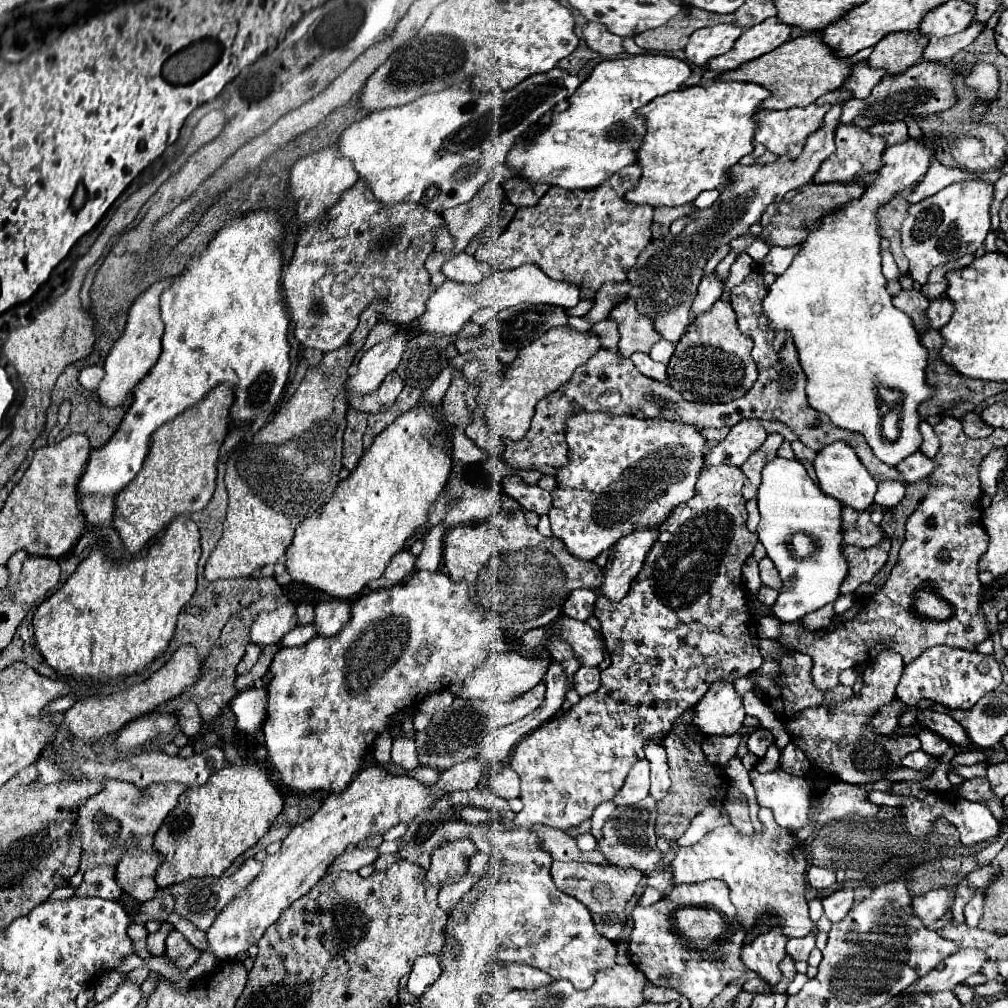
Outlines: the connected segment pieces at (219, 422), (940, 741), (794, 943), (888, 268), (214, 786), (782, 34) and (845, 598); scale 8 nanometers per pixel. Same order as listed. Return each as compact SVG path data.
M218 384L200 402L154 432L142 472L116 496L114 526L128 552L140 552L172 518L198 512L210 502L216 488L216 462L228 434L232 404L234 388L230 384Z
M918 728L916 736L922 742L922 750L932 754L932 756L936 756L936 758L940 758L950 748L948 740L944 740L942 736L936 736L936 732L932 732L928 728Z
M808 934L802 938L791 938L786 944L786 953L794 962L807 961L810 952L814 950L814 940L816 940L814 934Z
M884 244L884 248L882 248L882 272L884 272L884 276L886 276L888 280L900 282L898 266L896 266L896 262L894 262L894 258L892 258L892 254L890 254L890 248L888 248L886 244Z
M226 764L214 772L206 784L188 788L178 806L166 816L154 836L154 848L174 862L176 882L202 876L222 876L224 870L268 830L272 820L282 812L284 802L264 768L258 764Z
M768 18L752 28L748 28L732 46L730 52L716 56L708 62L708 68L714 72L730 72L740 68L742 64L772 52L780 44L790 40L790 26L778 22L778 18Z
M840 594L834 604L835 614L843 614L846 610L850 609L855 601L854 595L851 594Z

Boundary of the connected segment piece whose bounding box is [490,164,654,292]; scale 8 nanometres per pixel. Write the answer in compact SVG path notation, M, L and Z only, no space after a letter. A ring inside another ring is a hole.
M632 164L592 190L552 186L536 206L516 210L508 228L492 242L490 264L496 270L512 270L532 262L550 278L576 284L580 290L590 290L592 284L592 292L606 282L624 282L640 252L652 242L654 208L624 200L624 194L638 186L640 176L640 164Z

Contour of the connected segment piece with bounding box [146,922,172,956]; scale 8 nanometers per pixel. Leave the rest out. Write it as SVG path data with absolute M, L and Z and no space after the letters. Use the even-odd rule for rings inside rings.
M162 922L160 930L156 934L148 934L146 942L148 942L148 952L150 956L162 956L164 954L164 940L166 936L172 932L172 926L168 922Z

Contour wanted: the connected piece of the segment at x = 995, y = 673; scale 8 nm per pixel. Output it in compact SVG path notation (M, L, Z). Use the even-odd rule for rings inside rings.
M936 646L924 650L912 664L904 666L904 674L896 688L896 696L908 706L916 706L918 700L930 698L932 702L938 702L946 708L970 710L984 694L996 690L1000 682L1000 666L992 654L984 656L978 652L964 652L960 648Z

